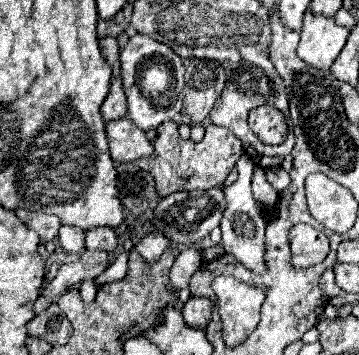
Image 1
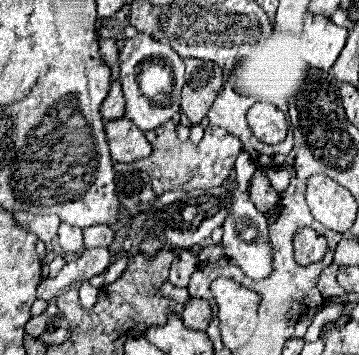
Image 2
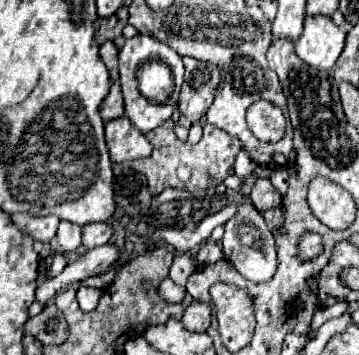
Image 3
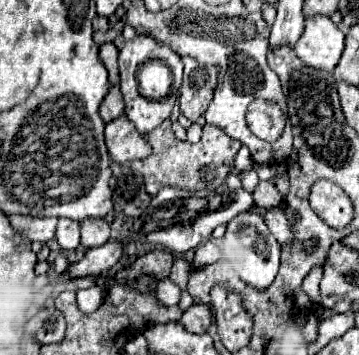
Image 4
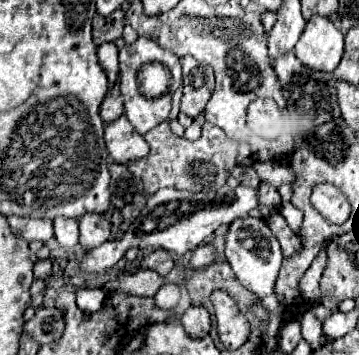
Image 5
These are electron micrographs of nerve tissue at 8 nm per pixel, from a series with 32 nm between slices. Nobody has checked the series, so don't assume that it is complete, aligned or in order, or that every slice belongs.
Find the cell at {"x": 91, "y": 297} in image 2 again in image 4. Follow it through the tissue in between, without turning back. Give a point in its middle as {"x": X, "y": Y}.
{"x": 88, "y": 300}

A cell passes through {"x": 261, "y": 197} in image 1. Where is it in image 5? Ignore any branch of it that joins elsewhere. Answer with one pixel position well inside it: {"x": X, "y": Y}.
{"x": 269, "y": 195}

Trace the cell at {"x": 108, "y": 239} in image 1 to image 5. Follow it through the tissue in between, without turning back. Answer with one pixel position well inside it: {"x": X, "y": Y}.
{"x": 95, "y": 230}

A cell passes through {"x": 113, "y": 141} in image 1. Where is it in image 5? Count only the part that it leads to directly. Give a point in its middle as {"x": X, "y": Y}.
{"x": 125, "y": 146}

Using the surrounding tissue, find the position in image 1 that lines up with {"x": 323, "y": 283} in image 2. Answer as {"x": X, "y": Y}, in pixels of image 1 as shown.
{"x": 323, "y": 283}

